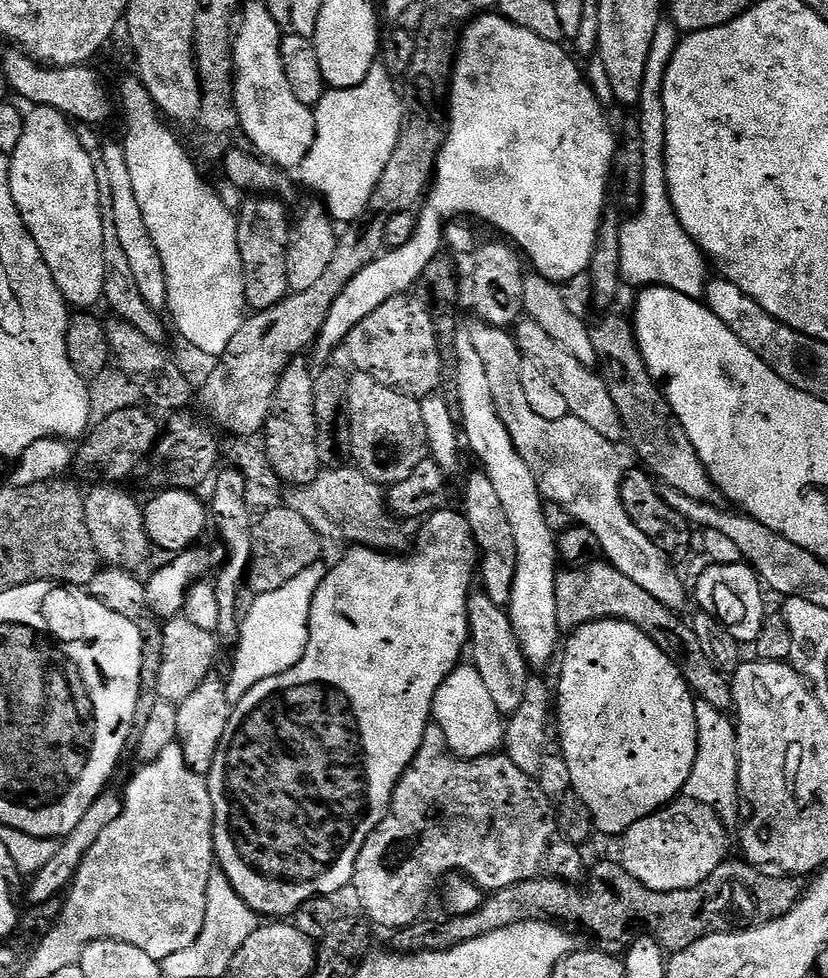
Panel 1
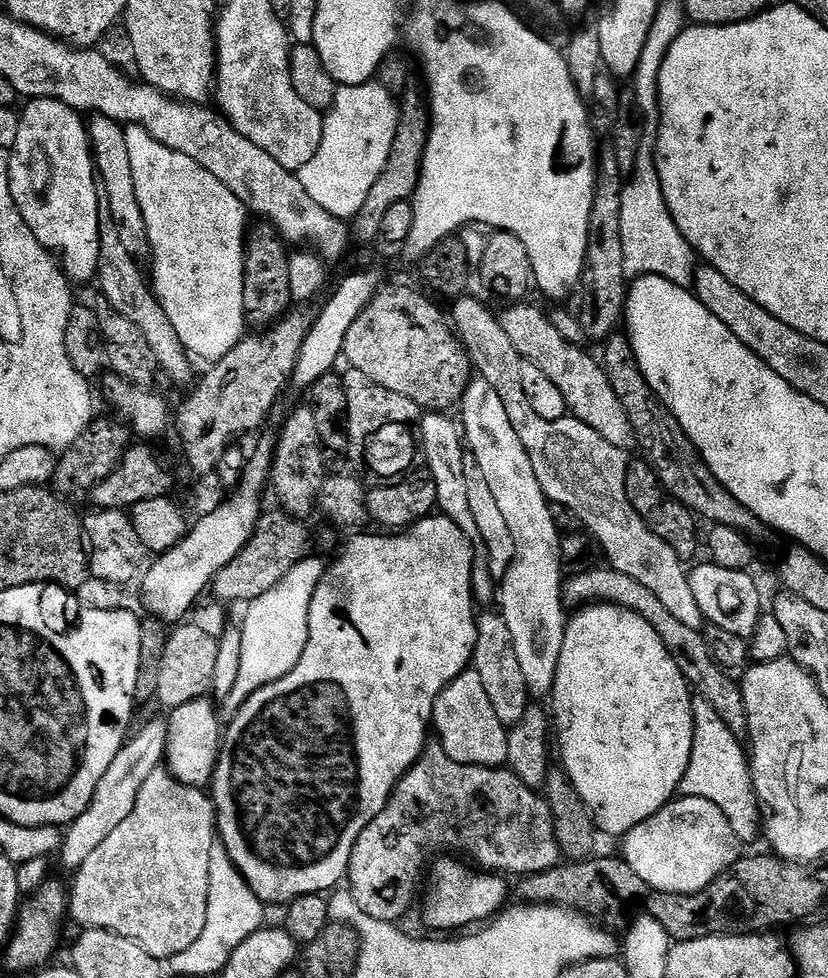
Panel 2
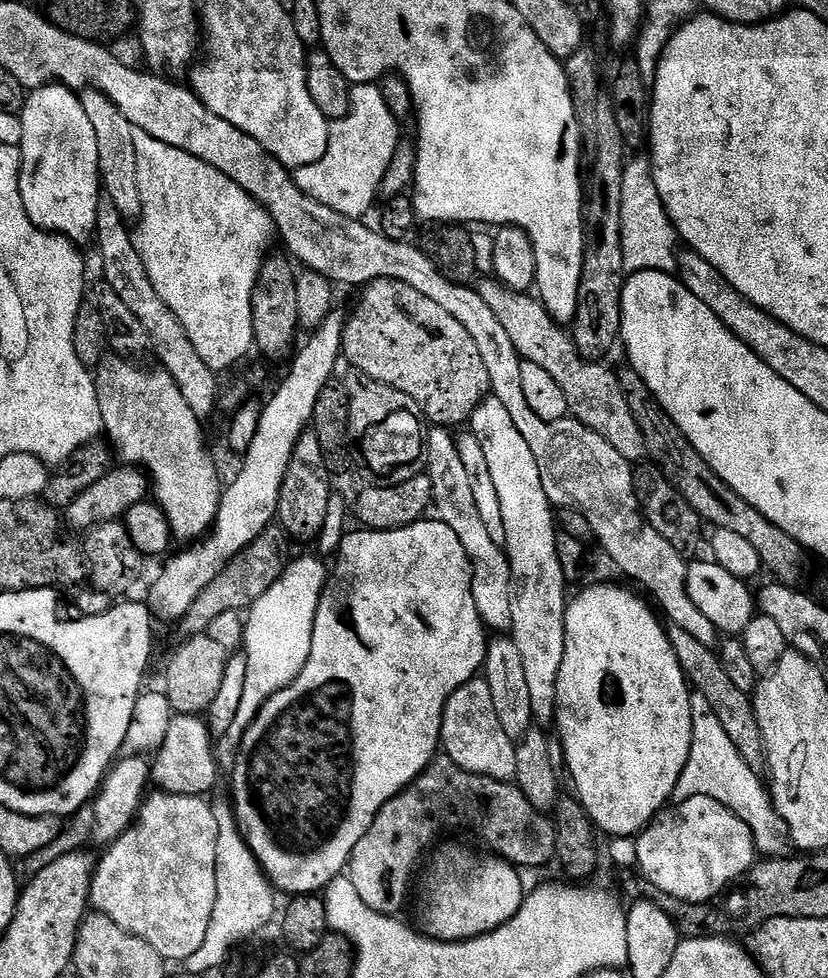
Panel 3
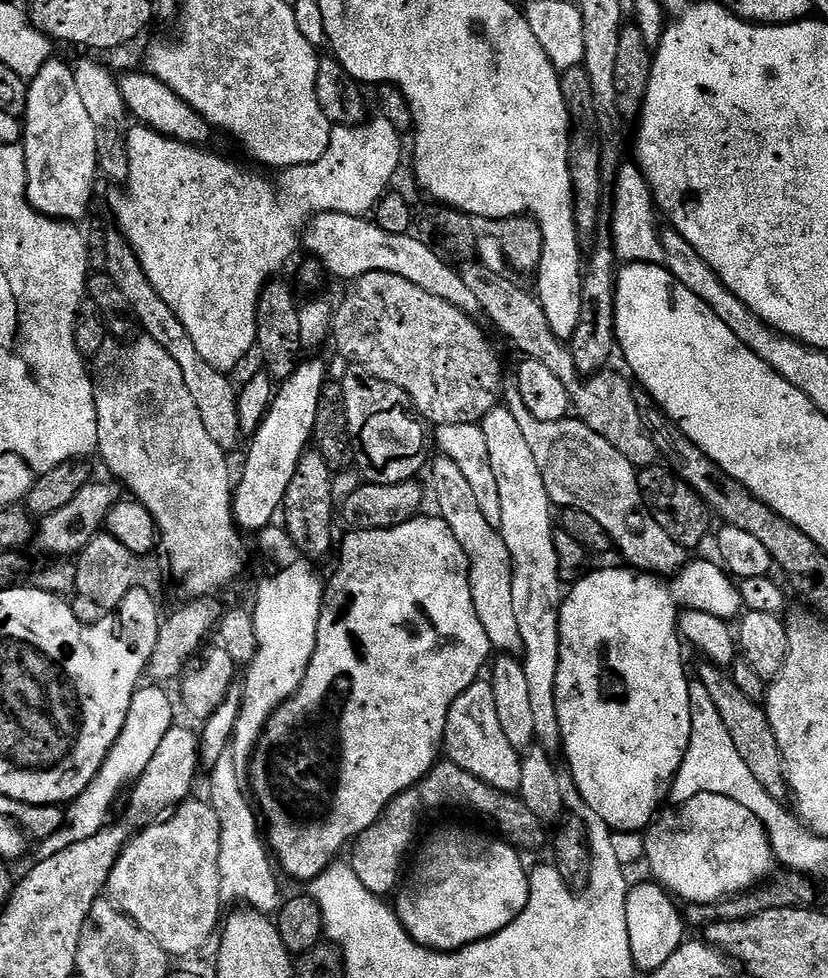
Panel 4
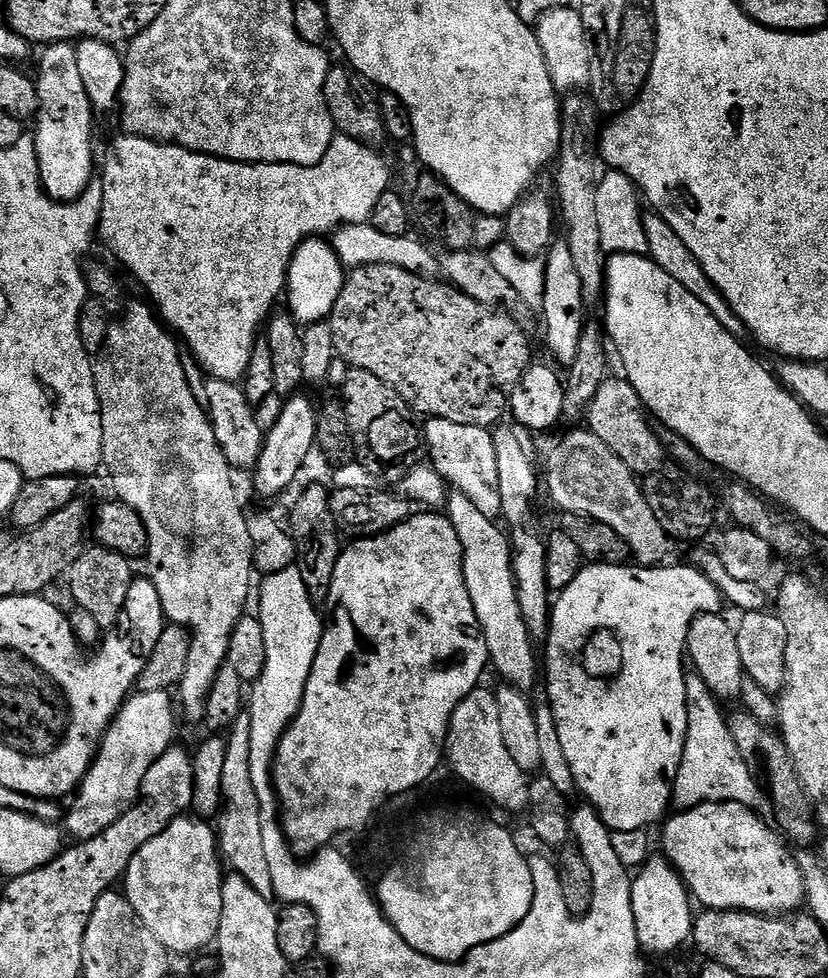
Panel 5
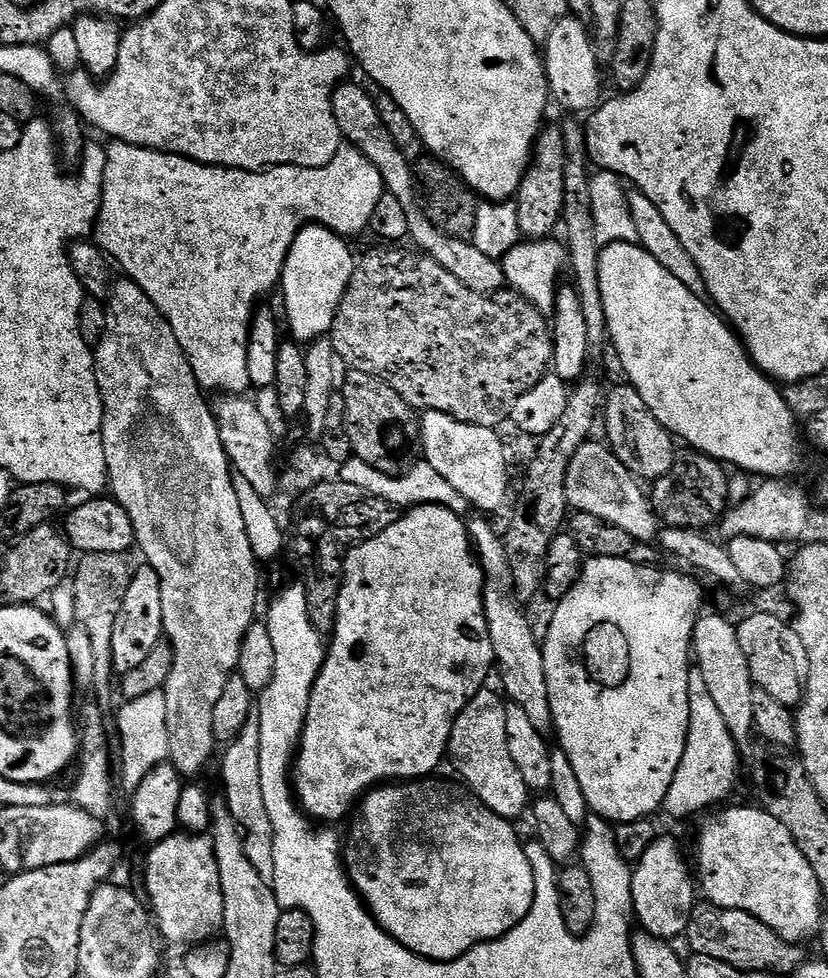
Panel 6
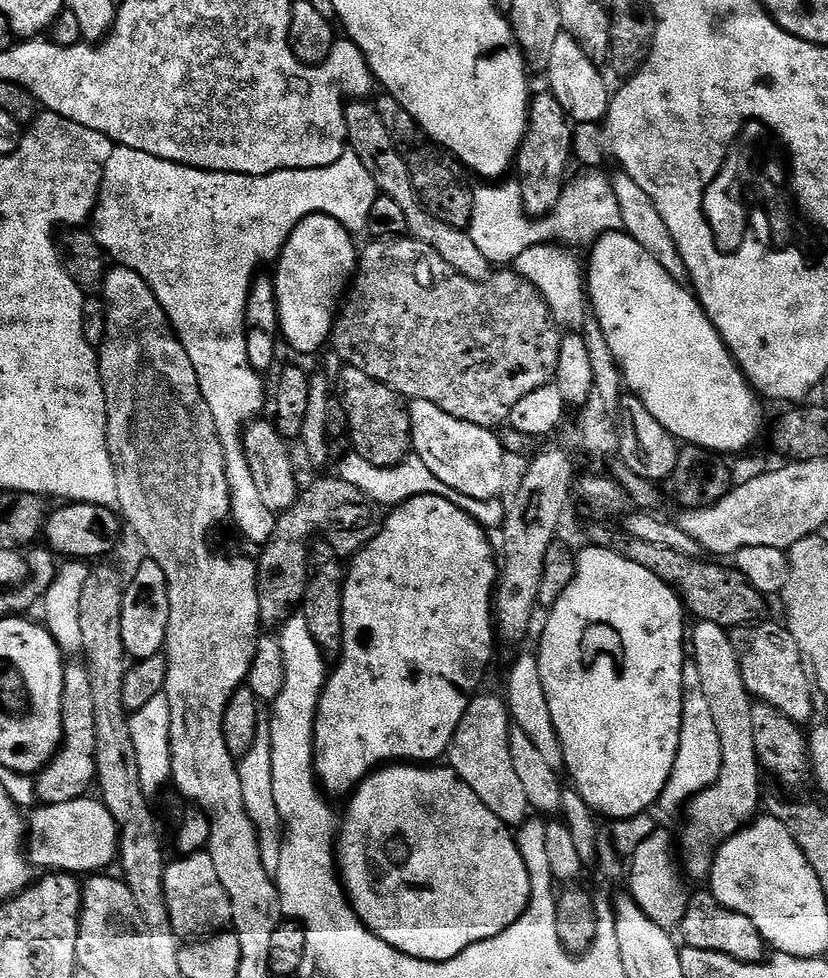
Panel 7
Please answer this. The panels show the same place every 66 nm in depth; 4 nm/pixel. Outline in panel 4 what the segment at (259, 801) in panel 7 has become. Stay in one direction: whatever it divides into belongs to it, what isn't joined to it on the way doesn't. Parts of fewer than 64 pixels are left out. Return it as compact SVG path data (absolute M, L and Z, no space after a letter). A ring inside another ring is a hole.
M225 759L218 772L220 777L216 780L214 807L220 827L220 853L218 854L220 898L221 901L228 903L229 900L230 903L236 904L232 906L247 906L254 912L275 914L279 912L282 903L280 884L276 881L278 872L274 867L274 860L270 855L265 837L262 835L262 824L258 819L257 809L246 791L246 784L242 779L242 768L240 772L239 766L235 763L239 764L235 759Z

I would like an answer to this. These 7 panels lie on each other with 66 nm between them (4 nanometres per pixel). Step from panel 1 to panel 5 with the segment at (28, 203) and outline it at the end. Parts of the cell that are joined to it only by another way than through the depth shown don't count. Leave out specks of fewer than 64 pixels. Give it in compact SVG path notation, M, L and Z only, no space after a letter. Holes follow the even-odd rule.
M50 44L43 49L40 56L40 73L35 73L36 94L38 106L34 117L36 132L36 157L38 158L38 170L40 171L40 185L44 193L52 200L61 202L75 202L83 197L88 189L88 183L94 178L92 172L92 116L94 109L90 98L86 94L86 88L82 86L82 74L78 71L78 54L76 44Z

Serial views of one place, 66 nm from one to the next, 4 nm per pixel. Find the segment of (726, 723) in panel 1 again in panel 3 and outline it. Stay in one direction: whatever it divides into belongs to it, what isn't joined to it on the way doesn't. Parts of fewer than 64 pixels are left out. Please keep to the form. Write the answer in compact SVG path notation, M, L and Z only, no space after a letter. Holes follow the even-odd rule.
M693 691L691 698L690 758L686 758L682 778L678 778L675 799L681 801L695 796L705 796L722 802L722 806L726 806L731 812L738 814L738 818L742 818L742 822L746 822L746 826L750 826L752 840L761 857L787 857L790 852L788 826L778 814L776 805L772 803L771 791L766 787L761 773L755 772L746 762L746 758L742 758L738 746L734 746L734 742L730 742L730 737L726 734L726 726L722 726L718 714L714 714L714 709L710 706L706 694Z

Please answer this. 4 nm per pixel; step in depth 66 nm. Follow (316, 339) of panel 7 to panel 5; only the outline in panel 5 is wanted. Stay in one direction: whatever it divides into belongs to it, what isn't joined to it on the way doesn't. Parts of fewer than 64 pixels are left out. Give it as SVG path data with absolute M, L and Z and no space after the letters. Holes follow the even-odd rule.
M309 238L302 241L297 246L288 267L286 308L292 319L301 326L327 321L338 302L338 294L342 294L345 279L344 263L338 258L338 254L327 239Z

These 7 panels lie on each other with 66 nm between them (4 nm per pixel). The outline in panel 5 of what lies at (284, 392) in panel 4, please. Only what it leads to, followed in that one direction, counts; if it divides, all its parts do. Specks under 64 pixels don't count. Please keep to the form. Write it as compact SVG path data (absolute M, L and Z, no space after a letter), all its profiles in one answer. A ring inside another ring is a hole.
M297 394L283 401L284 409L280 417L267 429L264 449L254 469L256 488L264 496L276 496L284 492L296 480L296 475L304 468L308 455L316 448L316 413L317 405L311 404L304 394Z

